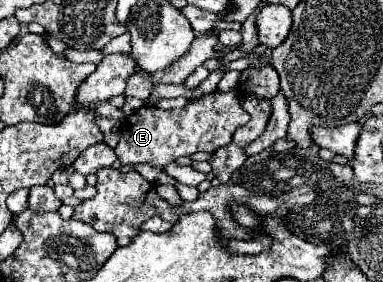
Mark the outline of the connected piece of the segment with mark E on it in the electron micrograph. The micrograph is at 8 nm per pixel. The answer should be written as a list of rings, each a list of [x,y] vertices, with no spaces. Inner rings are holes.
[[[213,92],[203,96],[203,100],[189,102],[181,110],[161,110],[153,106],[143,106],[121,124],[121,140],[115,154],[121,166],[127,164],[149,164],[163,168],[179,156],[189,156],[193,152],[215,152],[217,148],[231,142],[233,132],[245,126],[249,114],[241,108],[239,92]]]

